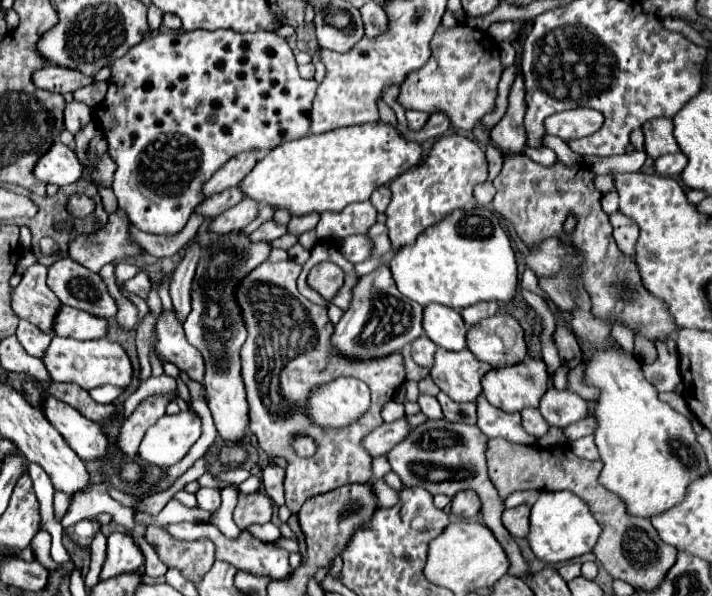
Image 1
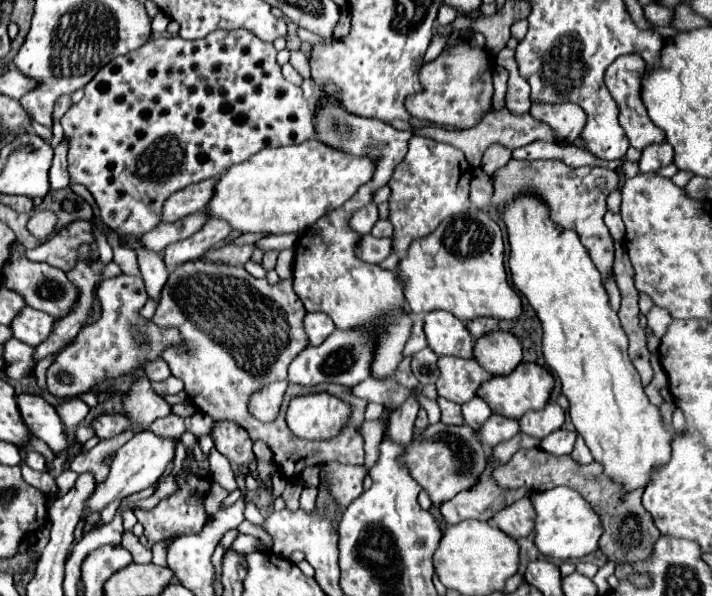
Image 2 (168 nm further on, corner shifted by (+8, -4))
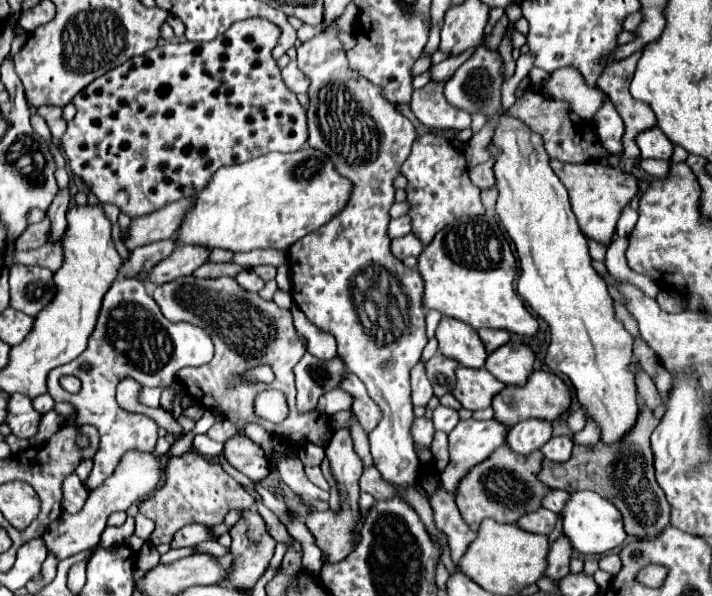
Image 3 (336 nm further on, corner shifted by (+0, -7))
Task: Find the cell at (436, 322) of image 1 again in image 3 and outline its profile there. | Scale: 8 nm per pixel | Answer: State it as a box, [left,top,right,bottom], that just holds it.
[436,317,486,369]

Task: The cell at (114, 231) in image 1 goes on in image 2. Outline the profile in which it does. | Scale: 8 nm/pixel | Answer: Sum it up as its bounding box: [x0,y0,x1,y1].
[26,222,100,272]

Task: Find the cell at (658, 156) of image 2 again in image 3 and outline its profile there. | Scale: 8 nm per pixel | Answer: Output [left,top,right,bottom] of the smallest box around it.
[636,127,672,159]

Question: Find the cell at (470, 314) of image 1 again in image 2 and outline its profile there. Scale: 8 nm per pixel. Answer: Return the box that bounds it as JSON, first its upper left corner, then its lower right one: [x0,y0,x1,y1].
[466,318,496,338]

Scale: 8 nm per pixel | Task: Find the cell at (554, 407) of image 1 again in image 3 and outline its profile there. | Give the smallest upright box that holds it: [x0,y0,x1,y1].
[506,419,552,455]

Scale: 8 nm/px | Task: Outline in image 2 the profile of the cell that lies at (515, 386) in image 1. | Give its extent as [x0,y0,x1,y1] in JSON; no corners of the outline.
[478,364,554,418]

